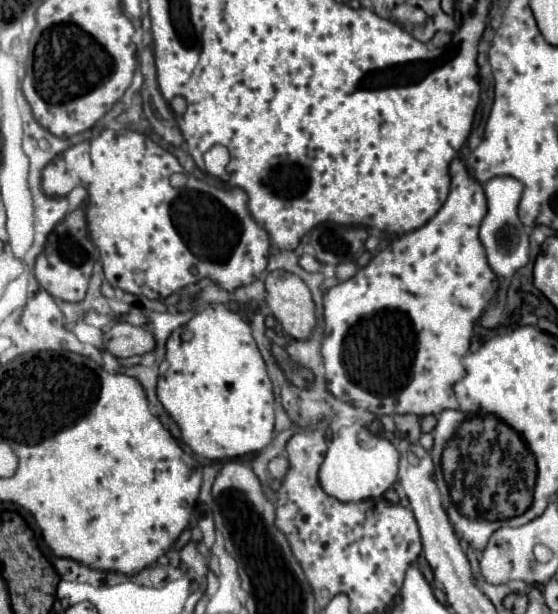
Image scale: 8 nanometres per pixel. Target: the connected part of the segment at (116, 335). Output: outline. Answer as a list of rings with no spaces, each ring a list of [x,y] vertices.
[[[116,322],[104,334],[104,348],[116,358],[140,356],[154,350],[154,346],[156,346],[156,340],[148,330],[132,326],[128,322]]]

